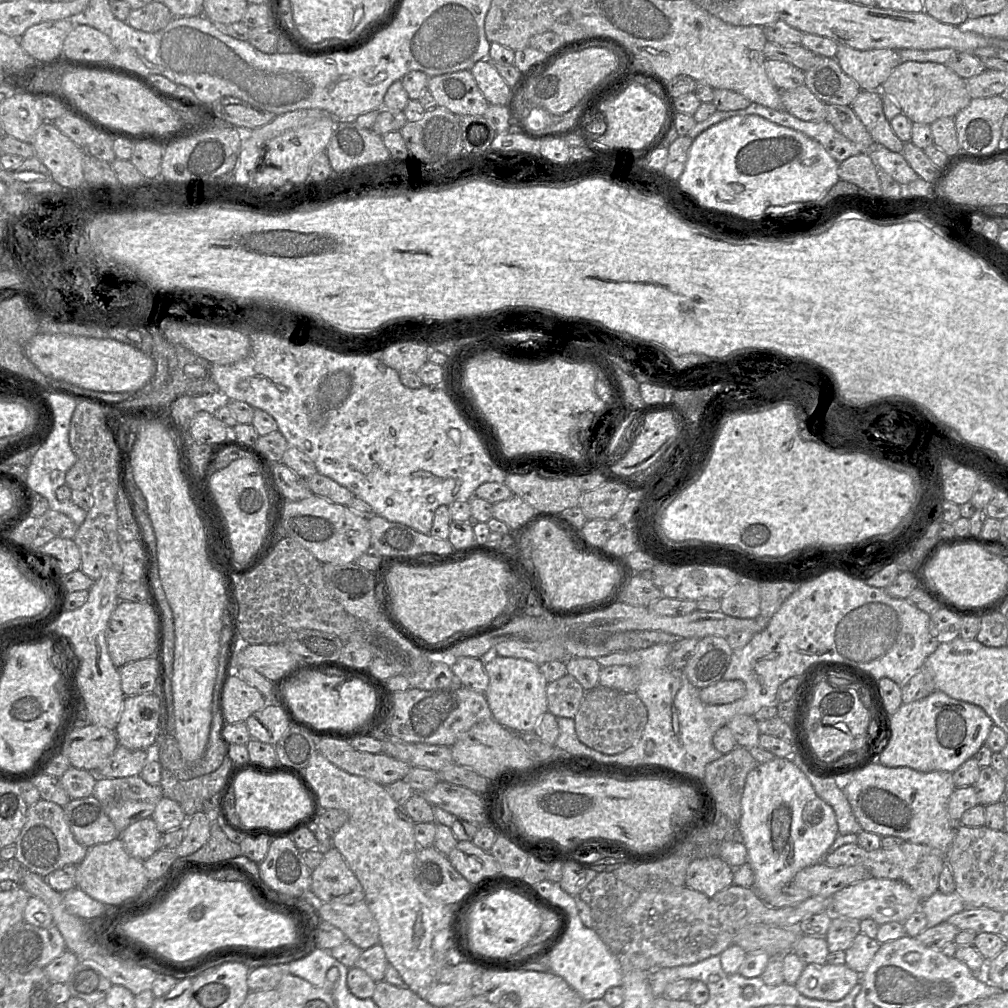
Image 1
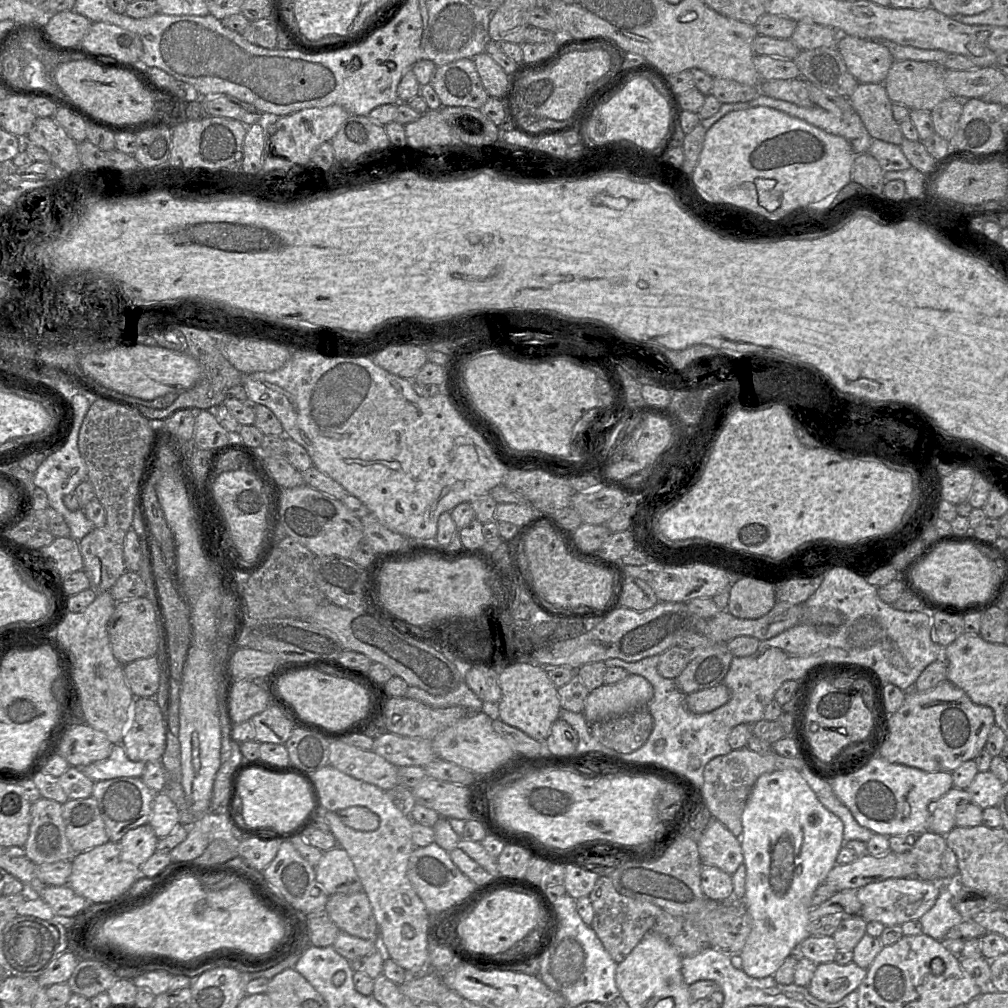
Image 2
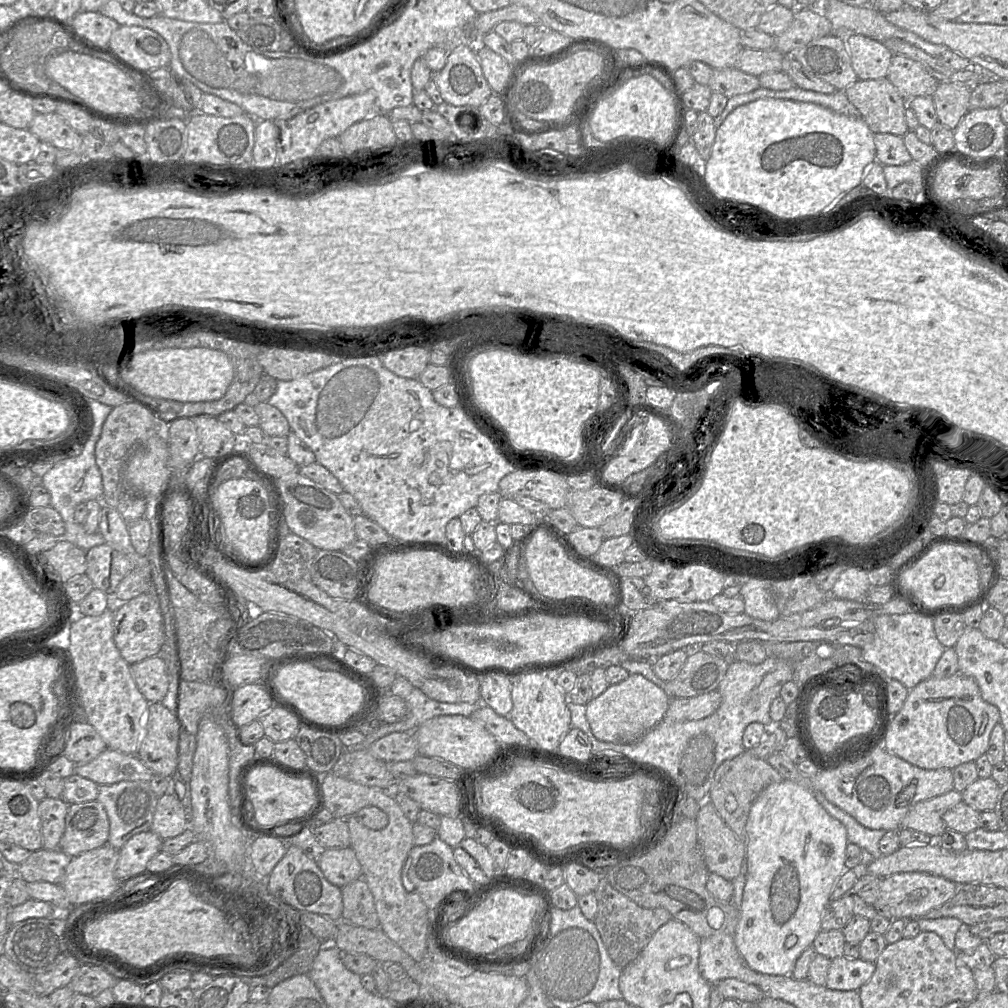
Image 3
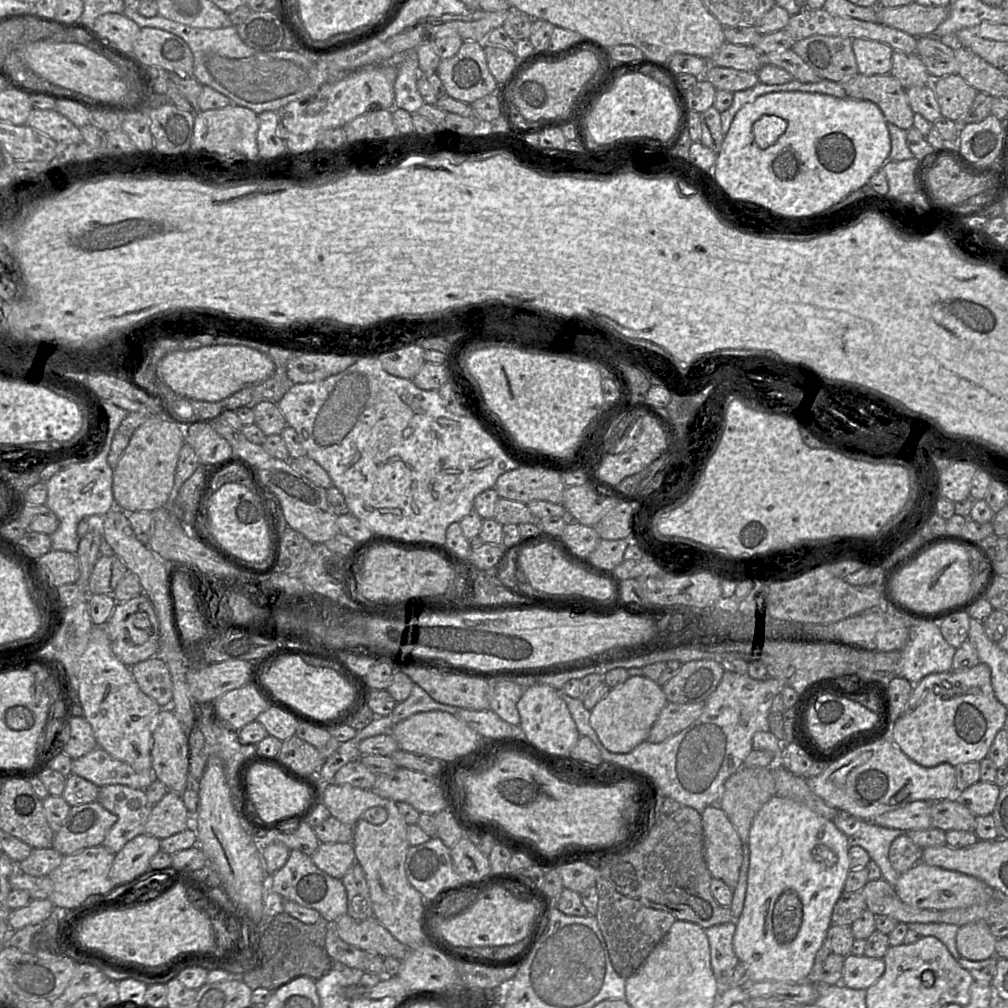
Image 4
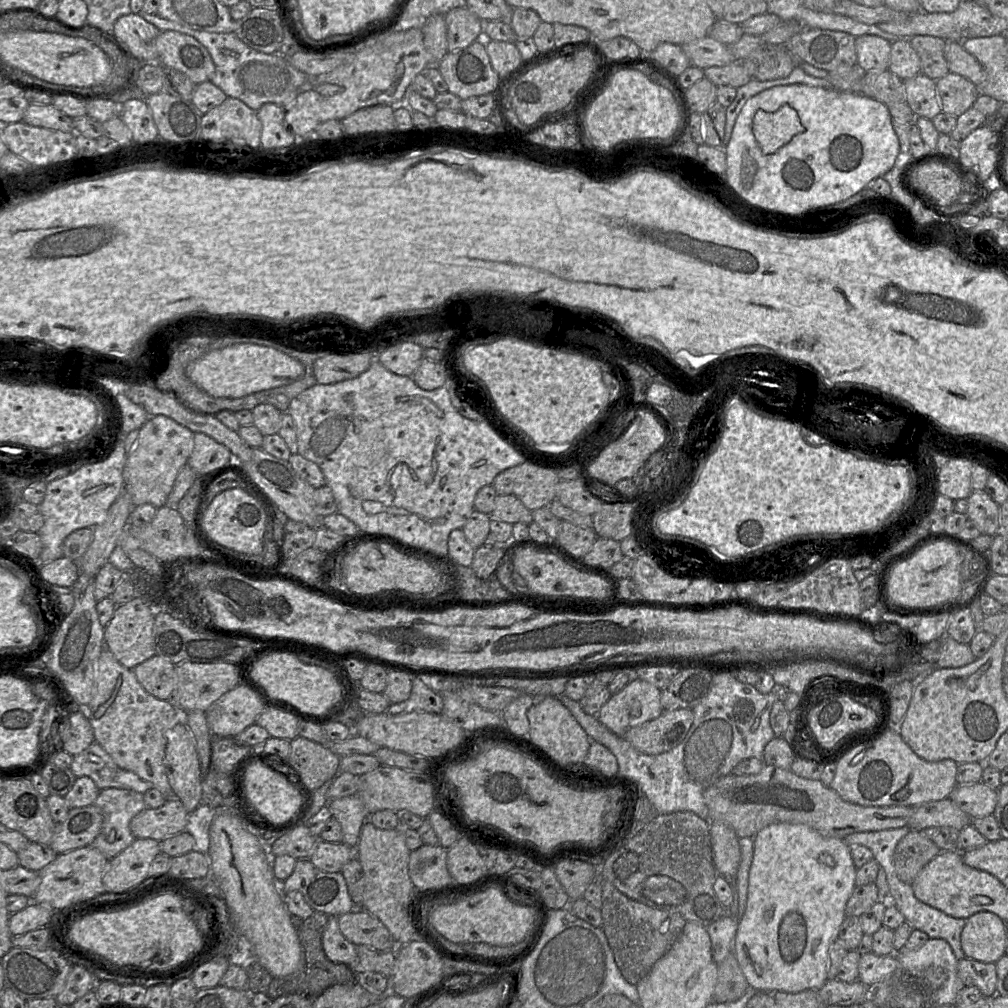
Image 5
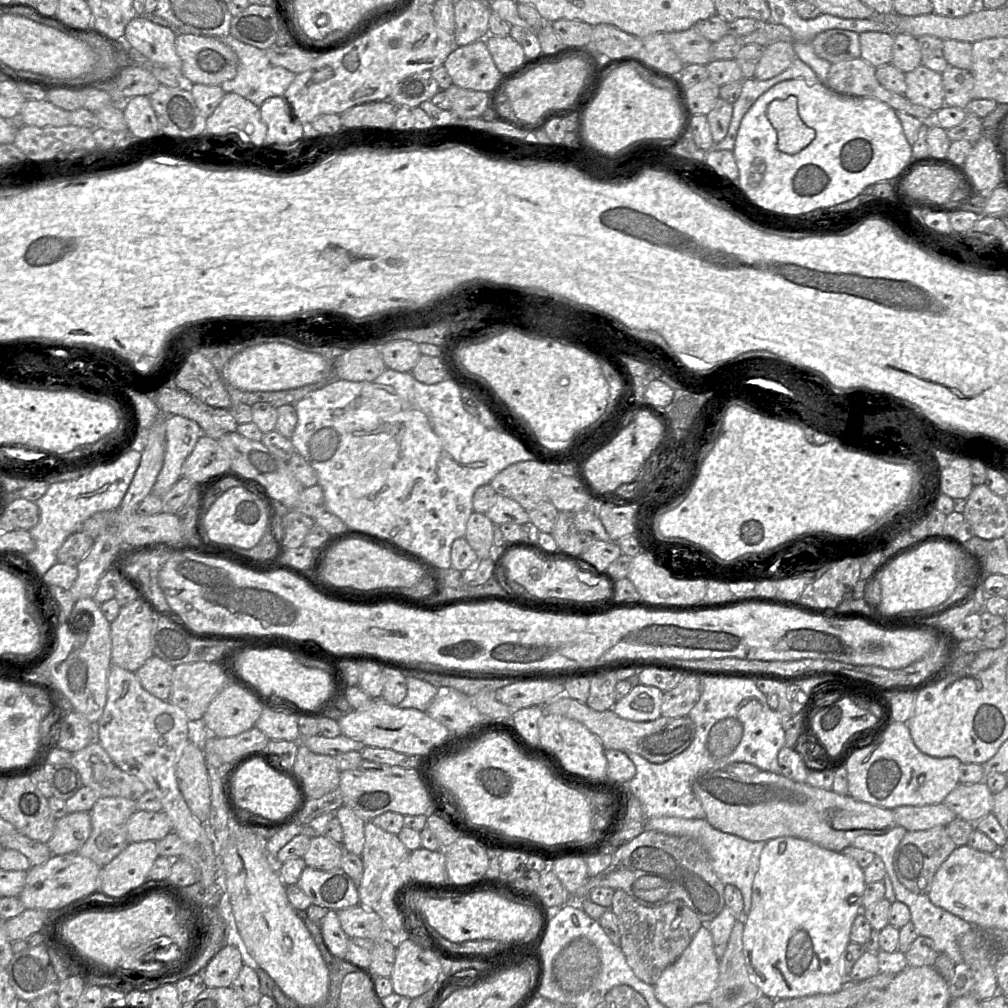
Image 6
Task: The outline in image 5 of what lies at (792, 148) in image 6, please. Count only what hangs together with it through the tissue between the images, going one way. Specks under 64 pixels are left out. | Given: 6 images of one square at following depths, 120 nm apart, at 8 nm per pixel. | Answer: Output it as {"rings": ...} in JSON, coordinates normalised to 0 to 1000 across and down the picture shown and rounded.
{"rings":[[[782,103],[770,111],[751,109],[746,130],[758,153],[766,153],[781,143],[789,134],[798,131],[792,112]]]}

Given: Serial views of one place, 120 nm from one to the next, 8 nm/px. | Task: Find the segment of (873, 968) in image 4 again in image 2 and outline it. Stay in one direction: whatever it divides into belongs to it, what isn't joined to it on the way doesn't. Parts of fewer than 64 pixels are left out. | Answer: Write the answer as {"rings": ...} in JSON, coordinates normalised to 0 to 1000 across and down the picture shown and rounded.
{"rings":[[[828,953],[812,956],[800,979],[809,990],[829,995],[851,981],[860,967],[860,961],[844,954],[832,957]]]}

